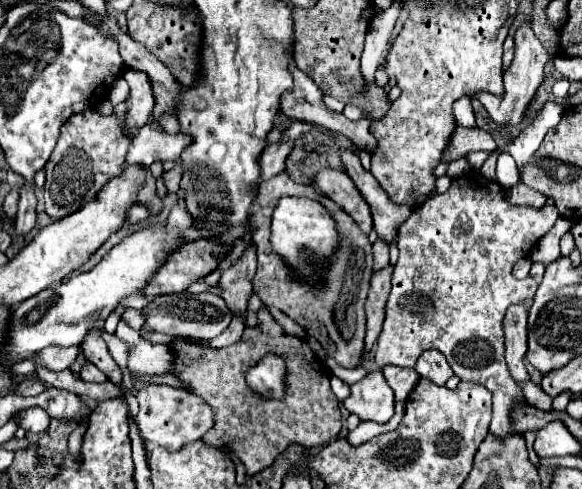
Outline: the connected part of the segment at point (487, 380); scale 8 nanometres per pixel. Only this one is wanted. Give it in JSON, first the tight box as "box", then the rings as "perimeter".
{"box":[374,168,558,438],"perimeter":[[[474,168],[468,170],[468,172],[464,172],[464,174],[458,176],[458,178],[452,178],[452,184],[450,184],[448,192],[444,192],[444,194],[440,194],[440,196],[434,196],[432,200],[428,200],[428,202],[424,202],[422,206],[414,208],[414,212],[410,214],[410,218],[406,220],[406,224],[402,224],[400,234],[398,234],[400,258],[398,258],[398,264],[394,266],[394,272],[392,272],[392,292],[390,292],[390,298],[388,298],[388,304],[386,304],[384,326],[382,326],[382,332],[380,332],[378,342],[376,342],[376,356],[374,356],[376,364],[378,364],[380,368],[384,368],[386,364],[394,364],[394,366],[402,366],[402,368],[414,368],[418,356],[420,356],[424,350],[436,348],[436,350],[440,350],[440,352],[446,356],[450,368],[454,370],[454,374],[456,374],[460,380],[478,382],[478,384],[486,386],[486,388],[494,394],[494,418],[492,418],[492,424],[490,424],[490,434],[492,434],[492,436],[498,436],[498,438],[504,438],[504,436],[510,436],[510,434],[520,434],[520,432],[516,432],[516,430],[512,428],[512,424],[510,424],[510,412],[512,412],[518,404],[526,402],[526,398],[524,398],[522,390],[518,388],[518,384],[514,382],[514,378],[510,376],[510,372],[508,372],[508,368],[506,368],[506,362],[504,362],[504,340],[502,340],[504,332],[502,332],[502,320],[504,320],[504,314],[506,314],[508,306],[512,306],[512,304],[524,304],[524,302],[528,302],[528,300],[534,298],[536,288],[538,288],[536,280],[534,280],[534,278],[524,278],[524,280],[514,278],[514,276],[512,276],[512,266],[516,264],[518,258],[524,258],[524,256],[530,254],[530,250],[536,246],[536,242],[554,226],[556,220],[558,220],[558,210],[556,210],[554,206],[548,206],[548,204],[546,204],[544,208],[540,208],[540,210],[530,208],[530,206],[518,206],[518,208],[514,208],[512,204],[506,202],[504,188],[502,188],[498,182],[486,180],[486,178],[484,178],[478,170],[474,170]]]}

